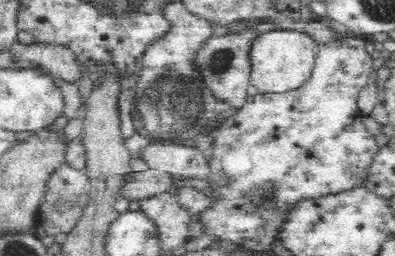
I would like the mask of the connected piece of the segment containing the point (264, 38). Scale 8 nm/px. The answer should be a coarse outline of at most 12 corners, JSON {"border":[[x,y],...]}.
{"border":[[292,30],[250,43],[250,84],[284,93],[311,75],[318,44]]}

